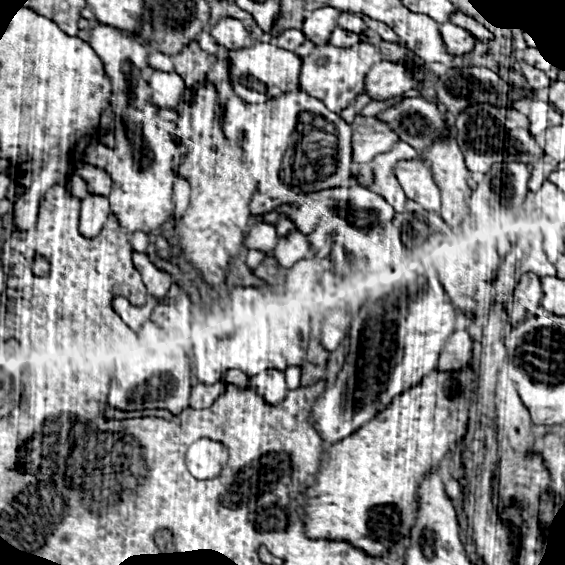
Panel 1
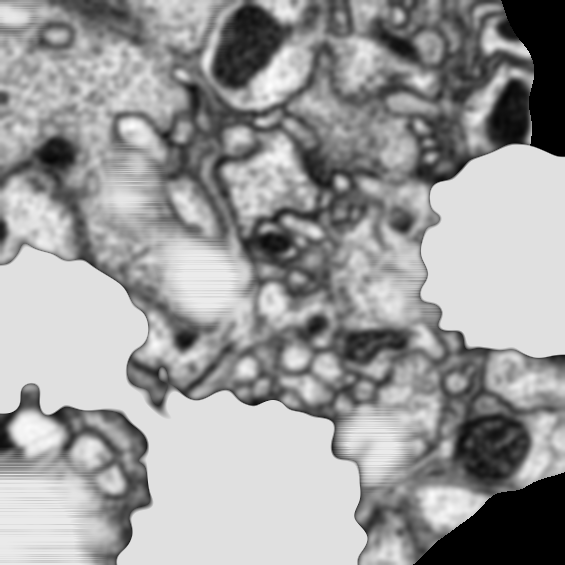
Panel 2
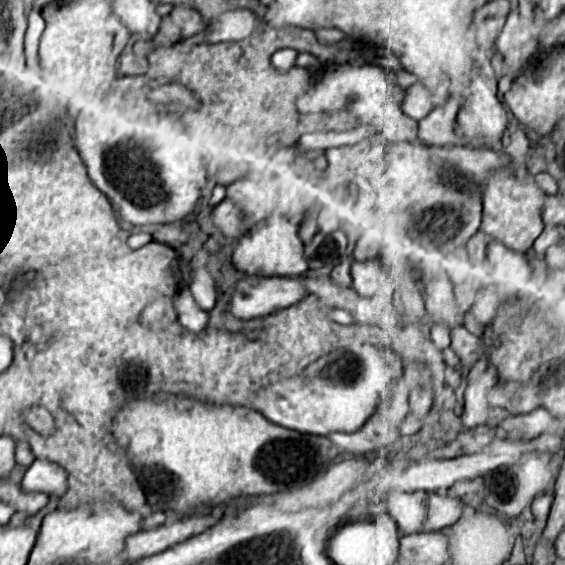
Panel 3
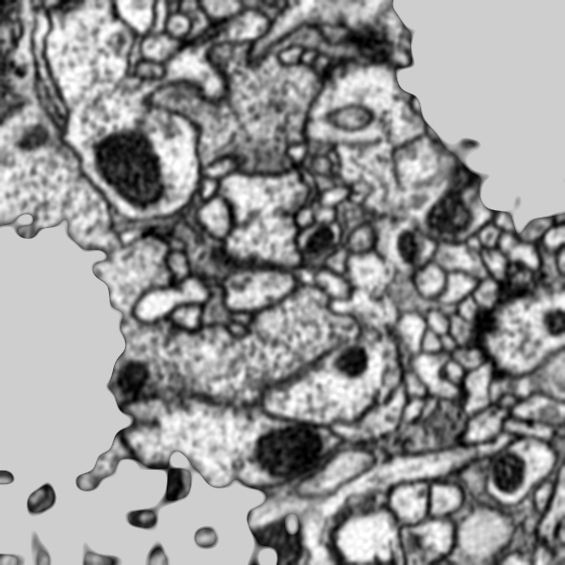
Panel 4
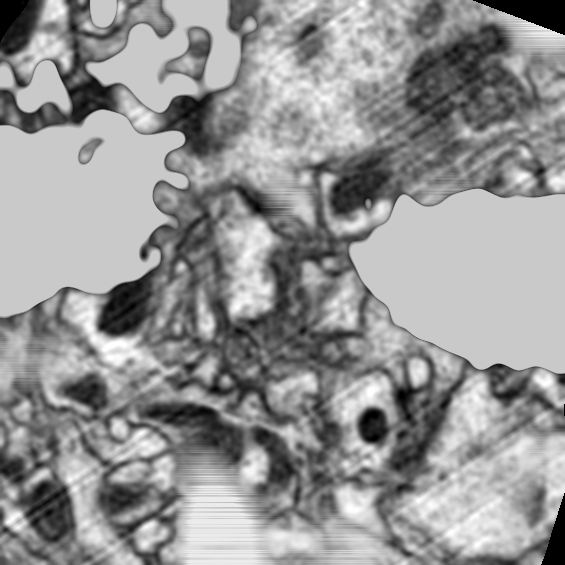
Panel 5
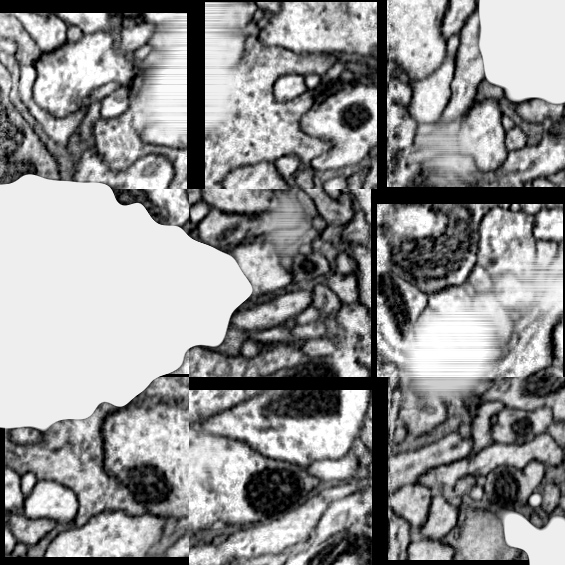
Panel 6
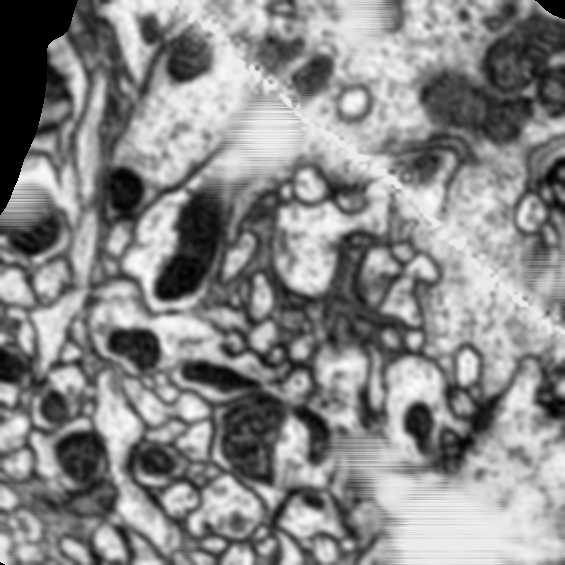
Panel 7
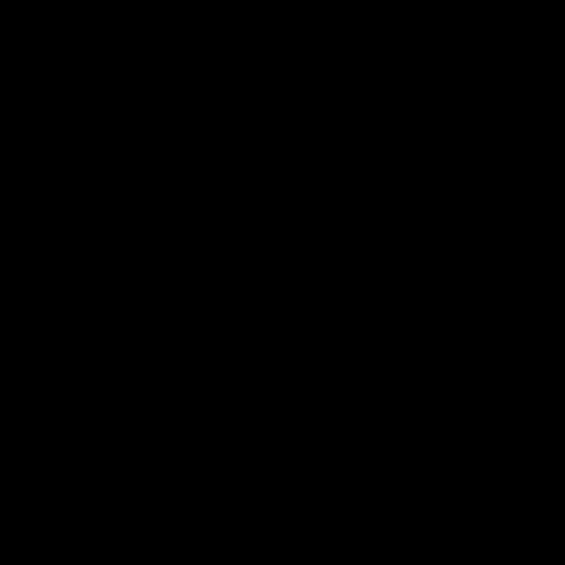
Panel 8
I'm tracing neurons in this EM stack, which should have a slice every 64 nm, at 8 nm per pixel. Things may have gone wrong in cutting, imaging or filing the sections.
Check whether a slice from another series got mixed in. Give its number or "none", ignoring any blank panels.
none

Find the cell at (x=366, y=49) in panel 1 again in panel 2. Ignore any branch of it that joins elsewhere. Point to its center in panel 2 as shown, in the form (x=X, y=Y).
(x=412, y=403)

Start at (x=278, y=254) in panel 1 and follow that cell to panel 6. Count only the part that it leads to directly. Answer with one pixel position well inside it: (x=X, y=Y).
(x=346, y=286)

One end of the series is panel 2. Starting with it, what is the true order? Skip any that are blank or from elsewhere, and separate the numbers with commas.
2, 4, 3, 6, 5, 7, 1

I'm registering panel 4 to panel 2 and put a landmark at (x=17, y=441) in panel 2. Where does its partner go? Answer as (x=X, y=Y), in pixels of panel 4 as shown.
(x=367, y=560)

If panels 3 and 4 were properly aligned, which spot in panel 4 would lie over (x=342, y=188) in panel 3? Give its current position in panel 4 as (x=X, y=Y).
(x=352, y=182)

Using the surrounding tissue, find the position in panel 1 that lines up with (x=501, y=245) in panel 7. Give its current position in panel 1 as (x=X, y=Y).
(x=38, y=324)

